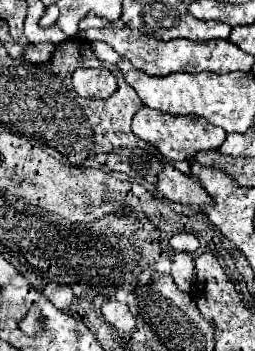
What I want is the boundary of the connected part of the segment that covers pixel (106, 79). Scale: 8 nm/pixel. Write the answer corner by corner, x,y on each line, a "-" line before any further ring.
78,68
72,74
72,88
82,98
106,100
116,92
116,76
108,68

